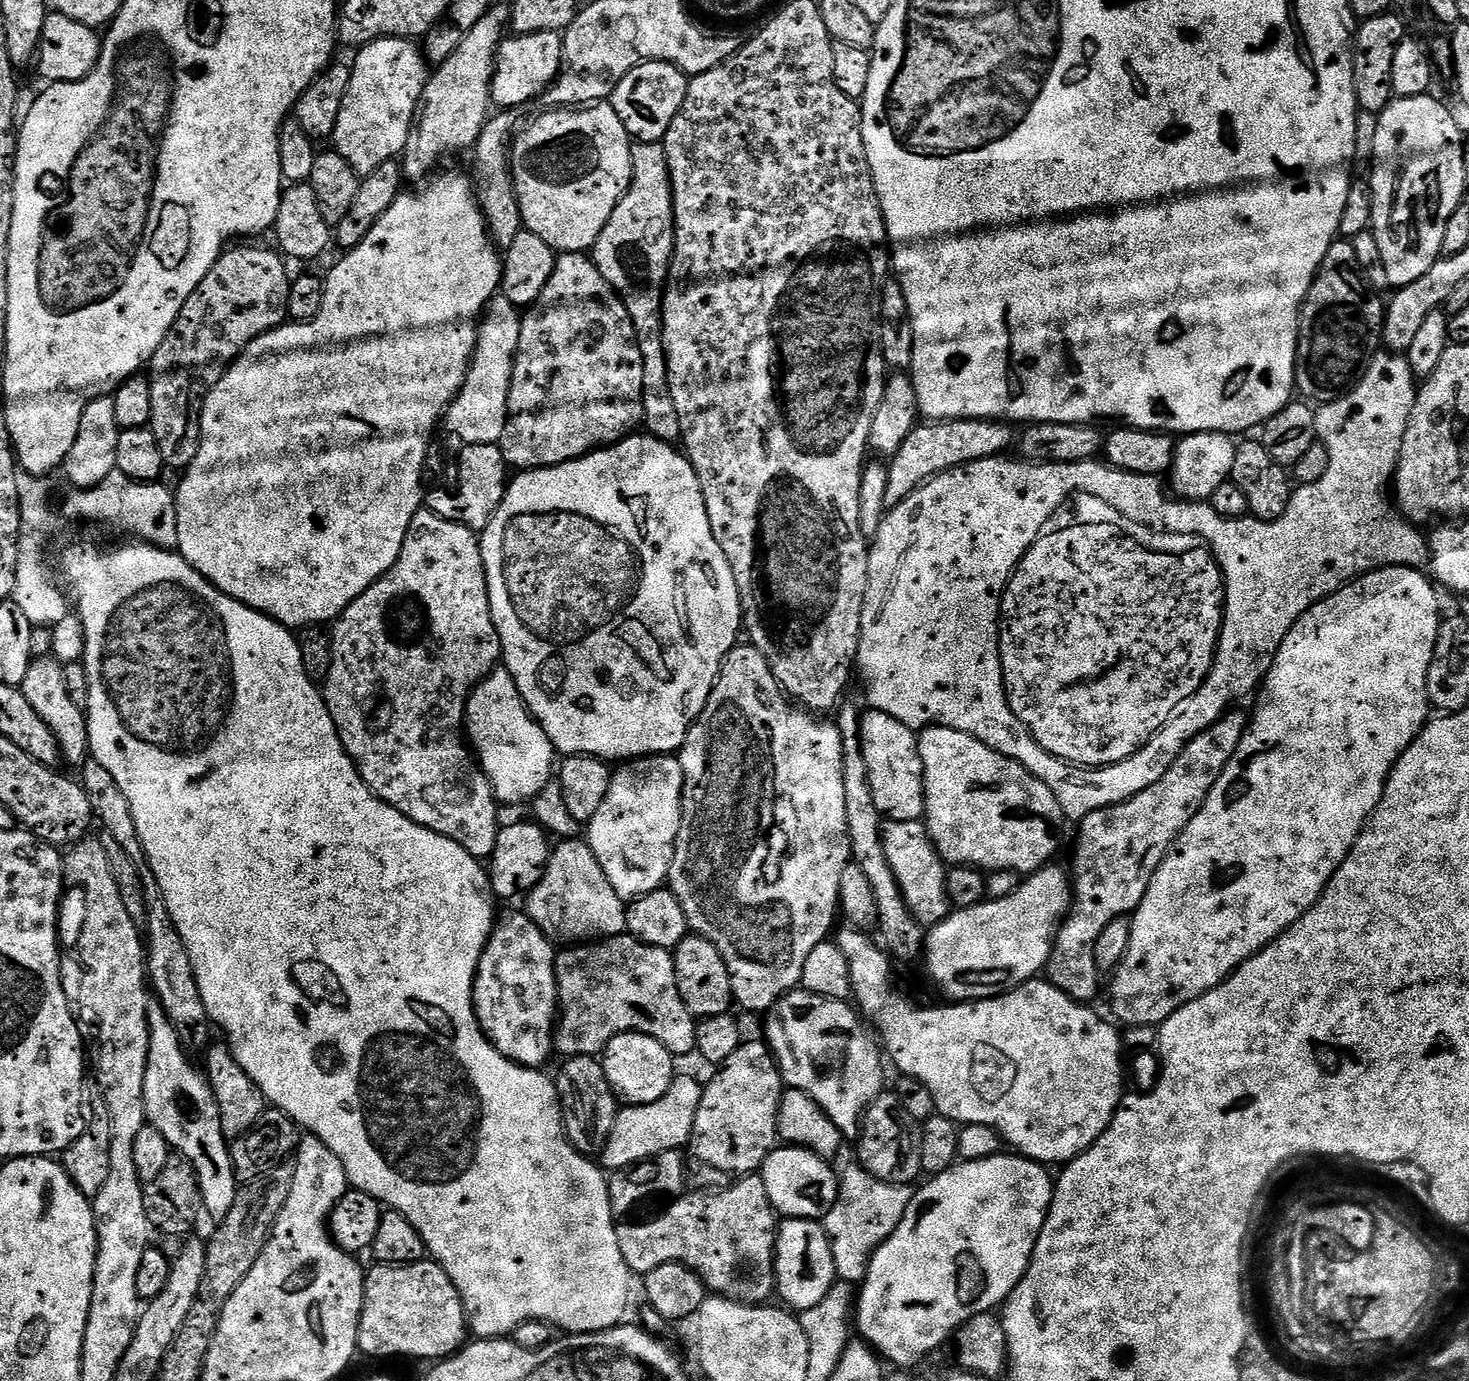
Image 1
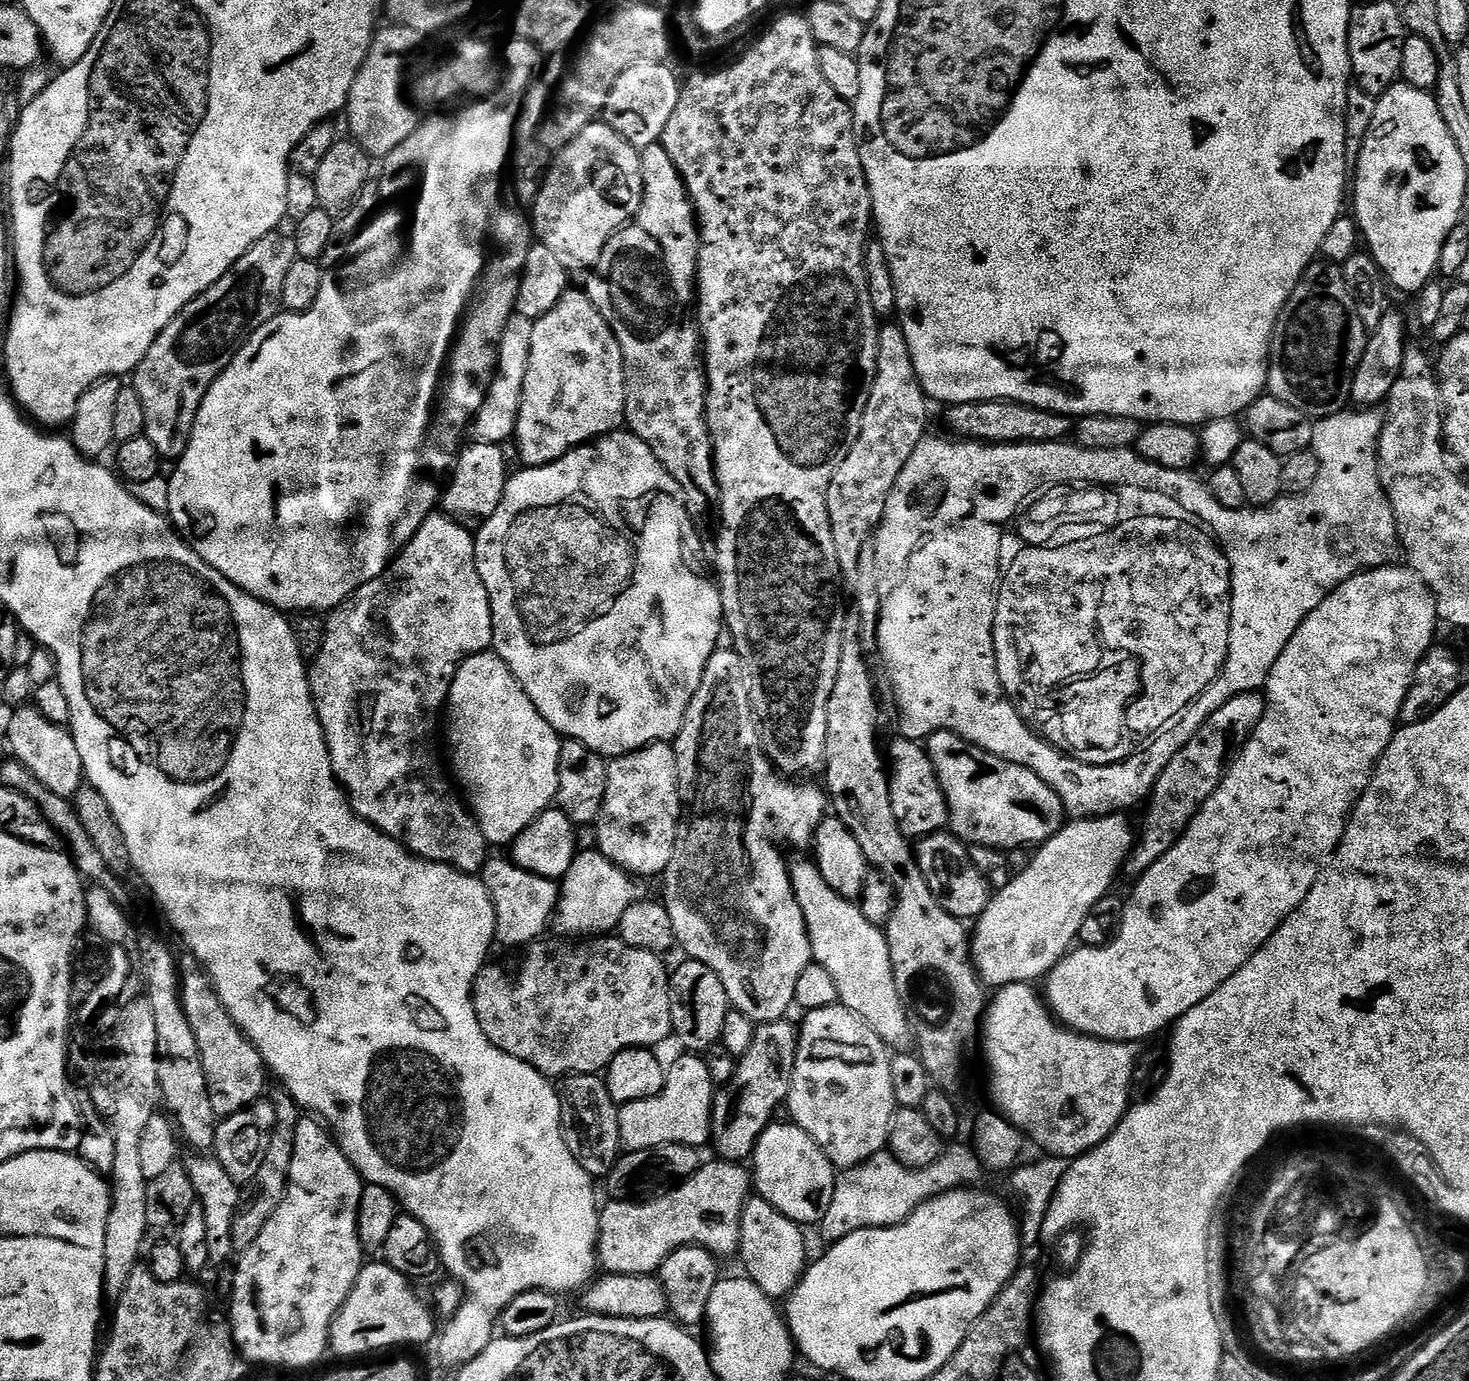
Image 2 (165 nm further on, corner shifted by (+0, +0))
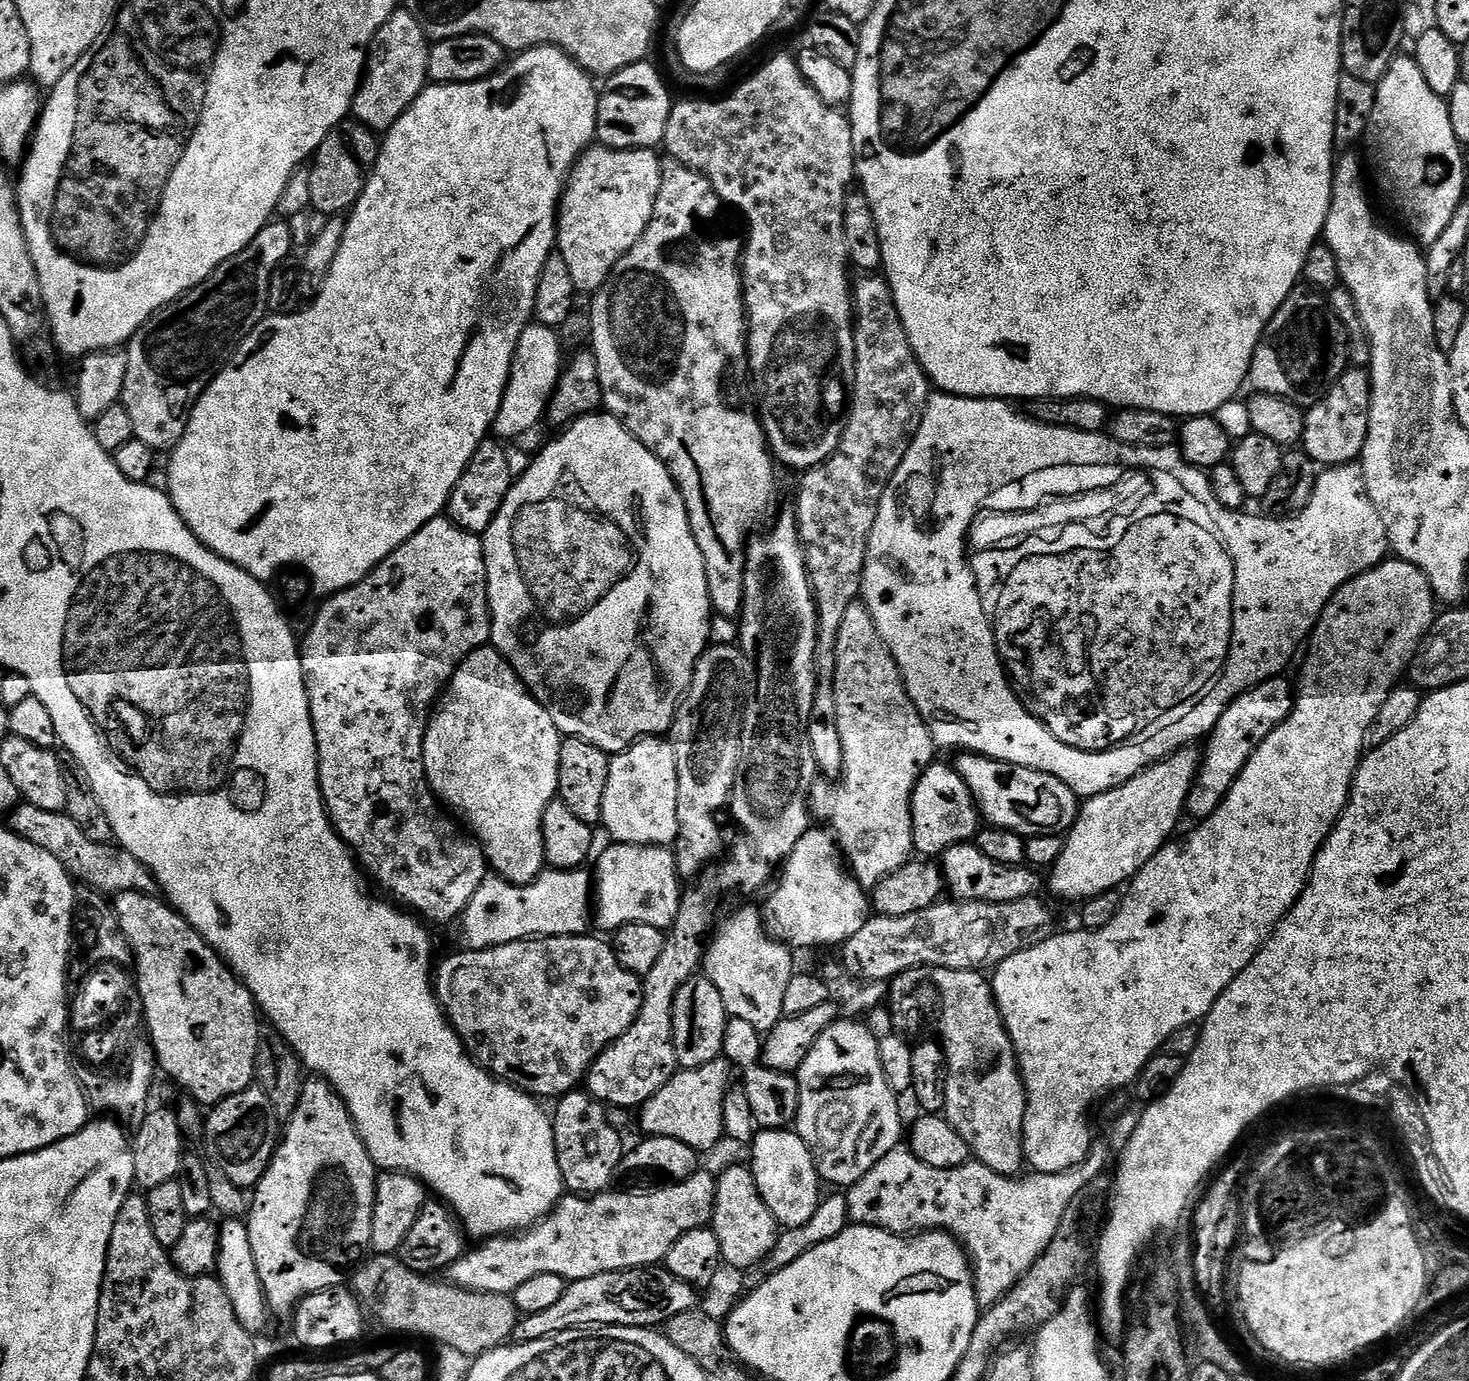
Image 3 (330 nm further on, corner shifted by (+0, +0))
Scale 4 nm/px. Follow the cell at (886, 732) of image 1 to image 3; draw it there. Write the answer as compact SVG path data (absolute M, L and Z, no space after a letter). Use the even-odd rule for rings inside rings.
M951 763L933 764L918 778L912 795L912 846L921 857L936 858L950 846L971 841L982 827L972 791Z

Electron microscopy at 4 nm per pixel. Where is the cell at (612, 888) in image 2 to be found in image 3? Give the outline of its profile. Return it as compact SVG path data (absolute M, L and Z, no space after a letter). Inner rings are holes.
M609 843L599 853L594 867L594 924L605 928L608 934L627 924L649 924L655 928L671 929L678 918L680 897L682 895L682 877L676 869L676 853L671 847L659 848L653 844L617 844Z

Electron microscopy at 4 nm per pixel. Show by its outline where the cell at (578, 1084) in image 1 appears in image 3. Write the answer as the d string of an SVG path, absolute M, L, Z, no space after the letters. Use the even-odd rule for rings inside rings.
M584 1090L567 1092L555 1104L552 1129L565 1189L572 1194L599 1194L605 1191L611 1185L608 1183L618 1176L620 1159L626 1151L615 1126L608 1121L609 1109Z

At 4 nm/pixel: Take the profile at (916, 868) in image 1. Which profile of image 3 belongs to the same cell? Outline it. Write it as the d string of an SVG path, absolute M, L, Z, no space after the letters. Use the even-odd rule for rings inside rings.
M972 842L955 844L947 848L942 854L942 871L944 873L947 891L949 893L953 892L953 897L955 897L956 900L1014 902L1027 896L1035 896L1041 891L1039 888L1042 888L1042 876L1037 869L1031 866L1025 866L1024 864L1019 864L1018 866L1002 866L998 862L990 862L990 858L986 858L986 854L982 854L982 850L978 850L975 843Z

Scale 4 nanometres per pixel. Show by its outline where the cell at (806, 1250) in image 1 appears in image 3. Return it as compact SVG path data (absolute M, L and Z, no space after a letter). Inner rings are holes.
M732 1164L716 1176L716 1201L712 1211L712 1233L718 1238L723 1263L743 1270L755 1269L774 1250L778 1225L774 1214L758 1194L751 1167Z

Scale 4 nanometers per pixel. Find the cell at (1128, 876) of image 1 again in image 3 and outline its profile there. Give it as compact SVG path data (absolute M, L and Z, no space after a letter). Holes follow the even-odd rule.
M1287 675L1270 678L1247 688L1238 698L1228 703L1222 718L1218 718L1216 729L1206 737L1200 768L1184 803L1184 811L1189 817L1193 816L1193 821L1199 822L1214 814L1214 810L1224 801L1230 786L1234 786L1238 774L1246 766L1253 747L1264 741L1266 734L1273 732L1292 713L1296 704L1296 693L1293 681L1291 684L1288 679Z

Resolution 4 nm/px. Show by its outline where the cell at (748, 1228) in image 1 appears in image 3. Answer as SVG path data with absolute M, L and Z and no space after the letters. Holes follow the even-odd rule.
M707 1170L695 1172L690 1178L679 1182L669 1183L669 1188L660 1188L657 1192L644 1192L639 1196L636 1192L612 1192L613 1190L605 1190L599 1194L568 1194L561 1199L560 1203L537 1224L519 1234L501 1234L493 1236L481 1243L480 1248L465 1251L464 1257L458 1262L454 1262L451 1268L447 1269L446 1276L451 1283L458 1287L468 1288L470 1291L493 1292L496 1295L509 1295L518 1290L518 1286L522 1286L522 1282L527 1282L530 1278L535 1278L538 1274L558 1274L565 1282L573 1280L581 1280L582 1278L594 1278L594 1274L606 1274L607 1272L621 1272L627 1268L651 1268L659 1265L665 1258L666 1254L670 1254L670 1246L674 1246L674 1242L678 1242L678 1238L682 1238L682 1234L686 1234L690 1230L698 1230L699 1228L709 1227L712 1223L712 1211L714 1210L714 1202L716 1201L716 1176L708 1173Z

